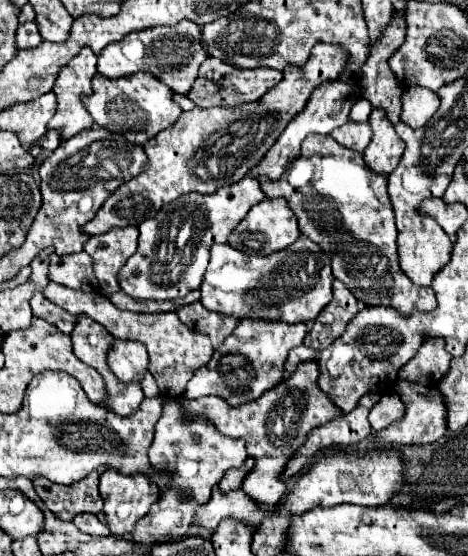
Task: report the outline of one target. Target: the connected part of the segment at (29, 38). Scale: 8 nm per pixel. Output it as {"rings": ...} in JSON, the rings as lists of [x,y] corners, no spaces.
{"rings":[[[29,21],[29,23],[19,25],[19,29],[17,29],[17,47],[19,49],[37,47],[41,41],[43,39],[39,35],[39,29],[37,29],[37,23],[35,21]]]}

